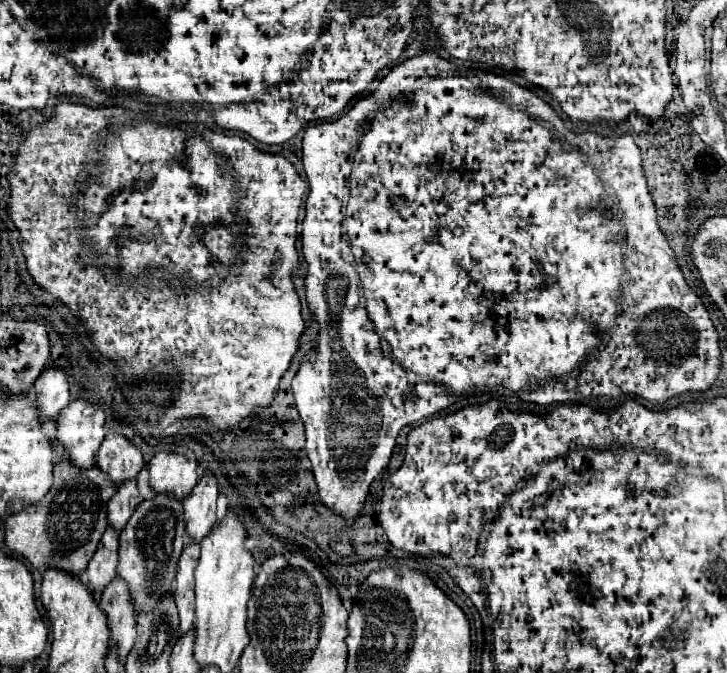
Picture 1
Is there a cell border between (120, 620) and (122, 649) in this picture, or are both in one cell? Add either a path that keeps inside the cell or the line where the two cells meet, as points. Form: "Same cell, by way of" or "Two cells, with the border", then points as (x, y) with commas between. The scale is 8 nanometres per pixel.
Same cell, by way of (125, 633)

